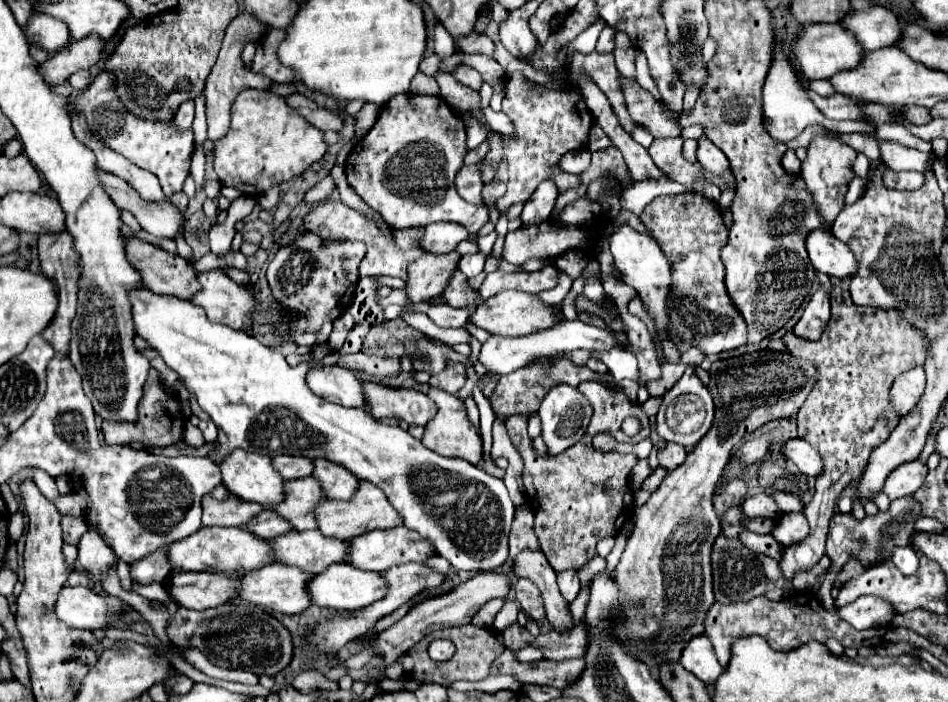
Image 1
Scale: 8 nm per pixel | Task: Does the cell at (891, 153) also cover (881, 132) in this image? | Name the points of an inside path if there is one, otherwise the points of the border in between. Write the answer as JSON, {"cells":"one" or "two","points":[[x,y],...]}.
{"cells":"two","points":[[879,142],[897,143],[898,145],[902,145],[902,147],[908,147],[908,149],[915,149],[916,151],[921,151],[922,153],[932,152]]}

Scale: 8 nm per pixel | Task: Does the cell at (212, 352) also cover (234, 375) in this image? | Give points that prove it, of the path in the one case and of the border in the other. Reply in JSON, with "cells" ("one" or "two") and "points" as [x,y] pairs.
{"cells":"one","points":[[226,362]]}

